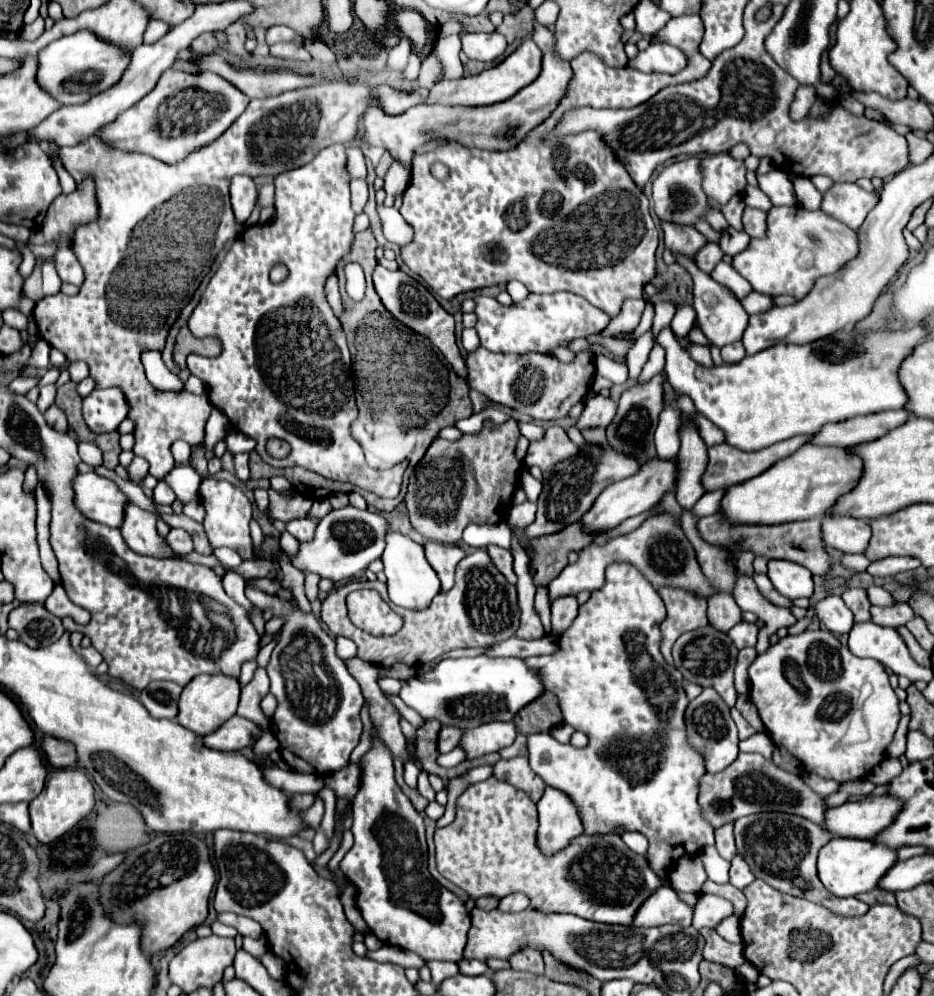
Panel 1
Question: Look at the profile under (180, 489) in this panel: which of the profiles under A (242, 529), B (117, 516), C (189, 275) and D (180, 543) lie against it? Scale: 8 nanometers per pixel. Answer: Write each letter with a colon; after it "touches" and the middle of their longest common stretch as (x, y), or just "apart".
A: touches (199, 488)
B: apart
C: touches (171, 471)
D: apart

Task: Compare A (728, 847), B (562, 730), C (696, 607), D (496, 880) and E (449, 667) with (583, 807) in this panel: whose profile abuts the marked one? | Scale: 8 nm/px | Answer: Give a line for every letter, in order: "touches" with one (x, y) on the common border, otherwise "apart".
A: touches (714, 836)
B: touches (559, 742)
C: touches (660, 629)
D: touches (652, 869)
E: touches (538, 673)

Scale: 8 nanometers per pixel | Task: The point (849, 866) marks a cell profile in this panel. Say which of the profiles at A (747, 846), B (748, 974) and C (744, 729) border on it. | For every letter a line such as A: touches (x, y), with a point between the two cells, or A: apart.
A: touches (820, 879)
B: apart
C: apart

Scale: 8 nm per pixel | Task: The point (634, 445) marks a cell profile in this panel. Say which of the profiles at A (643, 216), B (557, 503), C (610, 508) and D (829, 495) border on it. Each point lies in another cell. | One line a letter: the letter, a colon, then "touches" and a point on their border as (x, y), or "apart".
A: apart
B: touches (625, 453)
C: touches (648, 461)
D: apart

